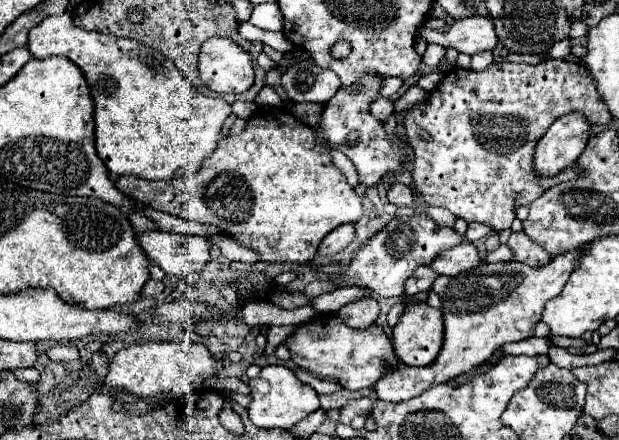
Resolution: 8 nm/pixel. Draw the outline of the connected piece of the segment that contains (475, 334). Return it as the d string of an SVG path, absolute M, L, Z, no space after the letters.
M570 250L556 256L542 268L530 268L508 260L496 264L496 274L482 274L482 266L476 266L476 270L466 270L458 276L438 276L432 284L432 290L442 300L444 314L444 342L438 358L424 368L404 366L392 374L386 374L374 384L376 396L388 402L410 400L430 386L446 384L448 380L478 368L500 346L530 338L534 334L534 326L540 322L544 304L562 292L570 272L576 266L576 258L578 252Z

